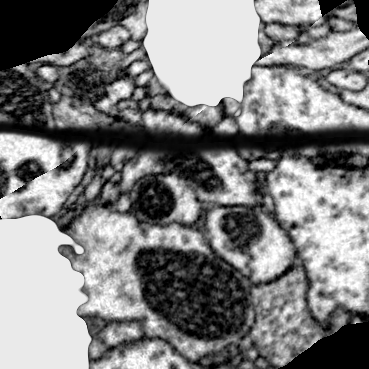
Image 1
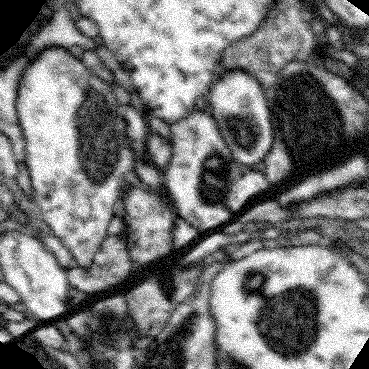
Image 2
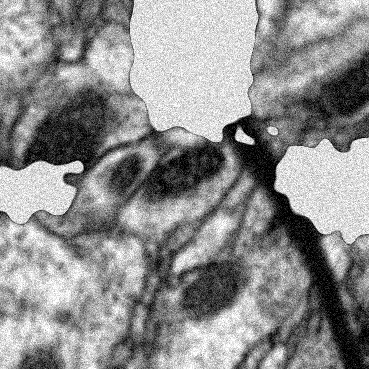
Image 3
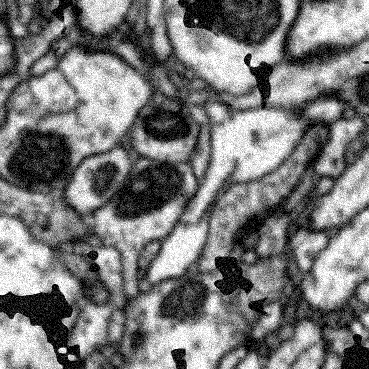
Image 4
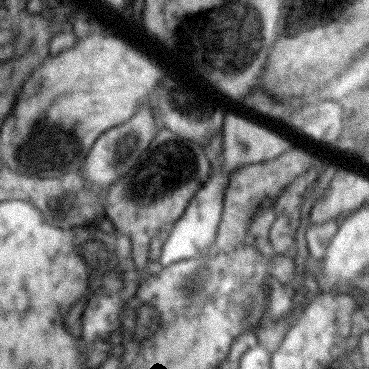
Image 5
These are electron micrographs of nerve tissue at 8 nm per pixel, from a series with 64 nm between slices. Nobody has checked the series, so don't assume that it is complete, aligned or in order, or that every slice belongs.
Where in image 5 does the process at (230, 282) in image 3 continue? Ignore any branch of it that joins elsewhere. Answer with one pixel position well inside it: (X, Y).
(204, 305)

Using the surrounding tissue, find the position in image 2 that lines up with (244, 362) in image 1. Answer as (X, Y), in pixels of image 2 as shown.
(330, 51)

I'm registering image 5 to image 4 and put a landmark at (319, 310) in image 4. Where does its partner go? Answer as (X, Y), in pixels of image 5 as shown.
(330, 295)

